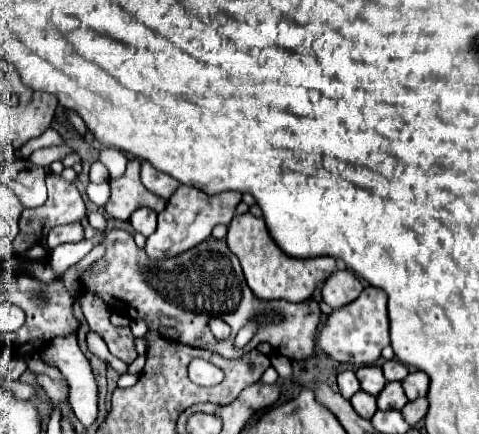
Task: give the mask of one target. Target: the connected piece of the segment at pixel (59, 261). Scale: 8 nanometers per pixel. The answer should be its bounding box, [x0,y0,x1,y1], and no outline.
[49,231,105,277]

